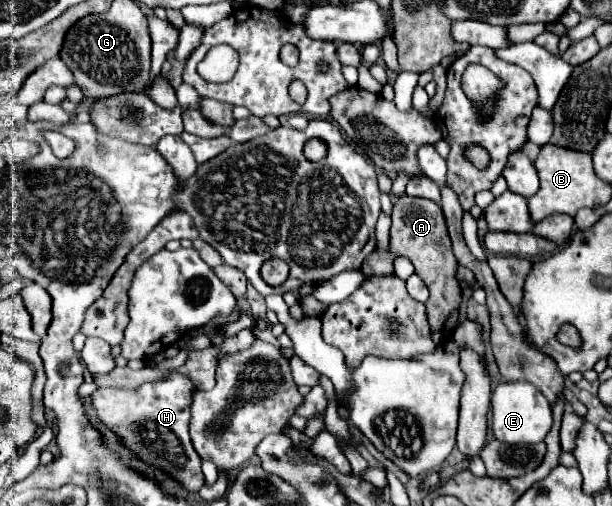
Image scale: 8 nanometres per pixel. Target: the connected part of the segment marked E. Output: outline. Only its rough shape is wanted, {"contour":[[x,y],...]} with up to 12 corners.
{"contour":[[501,382],[491,396],[493,436],[543,442],[547,398],[529,382]]}

